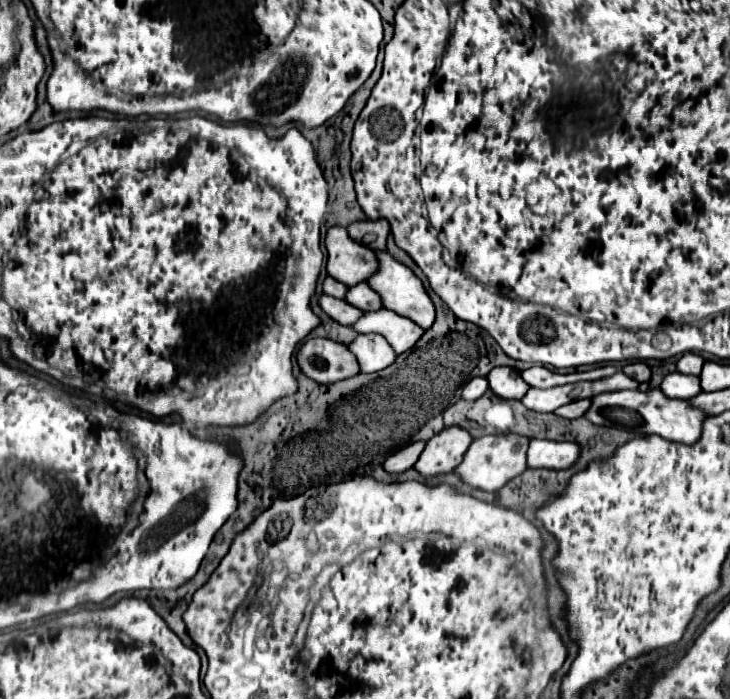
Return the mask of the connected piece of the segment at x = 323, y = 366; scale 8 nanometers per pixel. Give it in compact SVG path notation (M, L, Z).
M325 337L305 341L297 353L297 363L317 383L335 383L359 373L355 355L343 343Z

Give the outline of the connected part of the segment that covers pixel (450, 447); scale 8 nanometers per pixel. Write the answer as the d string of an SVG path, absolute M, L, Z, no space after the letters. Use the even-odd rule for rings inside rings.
M461 427L443 429L431 441L427 441L425 451L415 463L415 471L423 477L435 477L441 473L451 473L463 459L473 437Z

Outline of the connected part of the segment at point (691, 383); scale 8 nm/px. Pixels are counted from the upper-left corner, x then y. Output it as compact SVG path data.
M669 373L663 383L659 385L659 389L671 397L671 399L691 399L693 395L701 393L699 387L699 377L693 375L683 375L683 373Z

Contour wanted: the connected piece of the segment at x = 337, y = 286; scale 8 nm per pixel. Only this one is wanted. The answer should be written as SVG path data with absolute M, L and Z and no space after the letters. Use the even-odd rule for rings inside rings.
M331 275L325 277L325 281L323 281L323 293L325 293L325 295L331 295L331 297L337 297L337 299L343 299L343 297L345 297L345 291L347 291L347 285L335 281Z

